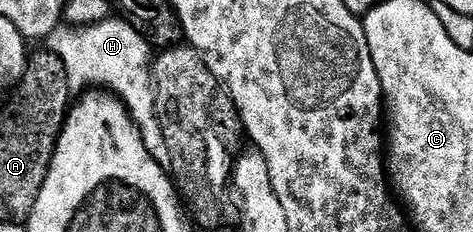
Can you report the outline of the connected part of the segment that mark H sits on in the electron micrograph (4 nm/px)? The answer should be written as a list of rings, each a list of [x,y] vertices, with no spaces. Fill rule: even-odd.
[[[109,18],[84,27],[60,26],[55,30],[52,44],[63,52],[71,67],[72,80],[80,89],[103,86],[115,93],[140,129],[140,137],[150,158],[165,170],[171,169],[170,149],[166,147],[160,119],[156,116],[156,89],[152,86],[154,48],[149,37],[124,20]]]

